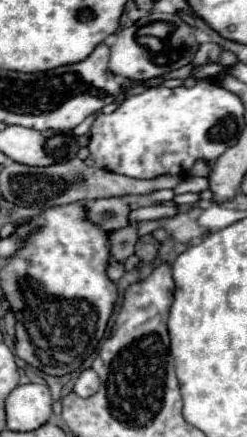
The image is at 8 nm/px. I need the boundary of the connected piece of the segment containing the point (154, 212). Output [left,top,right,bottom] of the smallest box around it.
[129,204,179,222]

